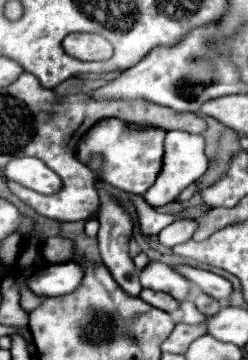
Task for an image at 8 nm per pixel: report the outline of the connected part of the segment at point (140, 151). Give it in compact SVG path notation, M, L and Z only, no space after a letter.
M110 117L98 121L87 133L76 147L76 159L88 165L88 159L98 155L102 159L102 167L98 169L100 179L136 195L144 195L154 185L164 159L164 129L148 127L146 130L136 131L130 129L124 121Z

